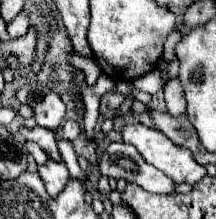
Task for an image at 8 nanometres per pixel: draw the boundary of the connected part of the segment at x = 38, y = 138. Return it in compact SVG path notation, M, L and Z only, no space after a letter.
M22 126L20 128L20 136L24 140L36 142L52 160L60 160L60 152L58 152L58 146L56 146L56 134L52 130L42 128L42 126L36 126L36 128Z

